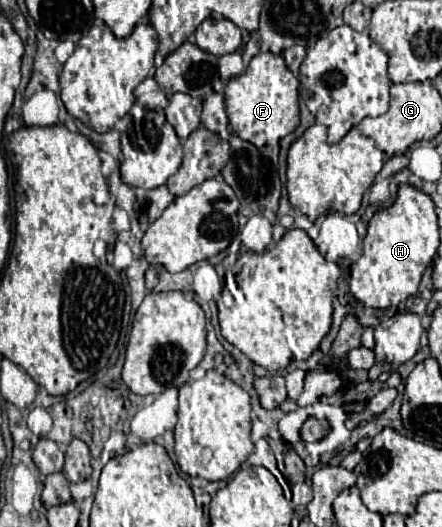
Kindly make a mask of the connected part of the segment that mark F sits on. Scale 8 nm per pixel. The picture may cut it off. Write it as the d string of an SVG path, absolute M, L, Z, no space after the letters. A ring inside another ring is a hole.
M272 52L256 54L244 74L234 76L224 88L224 102L226 114L230 120L232 130L246 142L254 146L276 146L280 138L294 132L300 124L300 110L298 110L298 78L288 70L284 58Z

